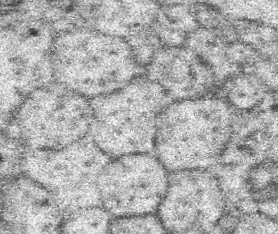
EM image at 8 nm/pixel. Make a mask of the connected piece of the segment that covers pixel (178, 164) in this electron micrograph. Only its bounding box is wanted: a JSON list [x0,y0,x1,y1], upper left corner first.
[155,96,233,170]

